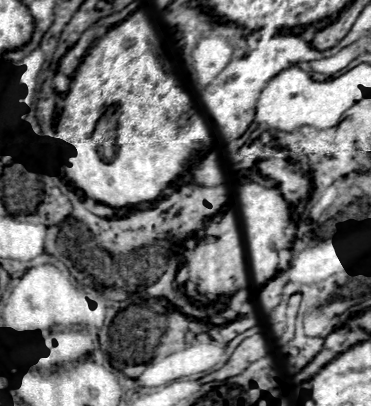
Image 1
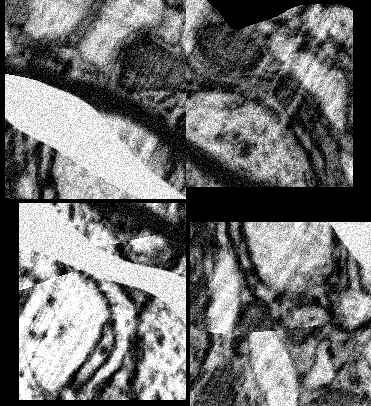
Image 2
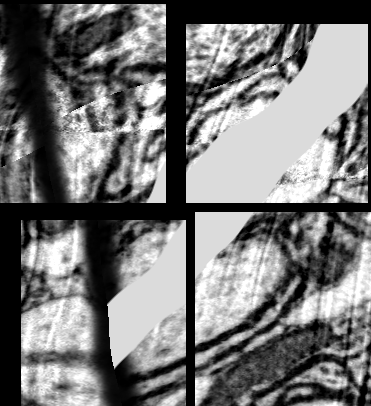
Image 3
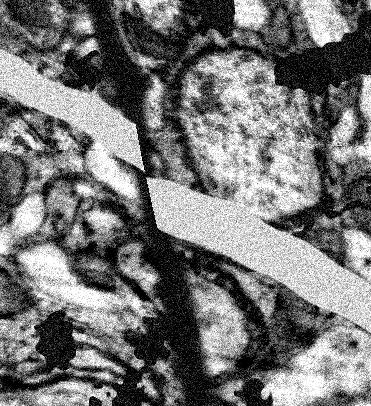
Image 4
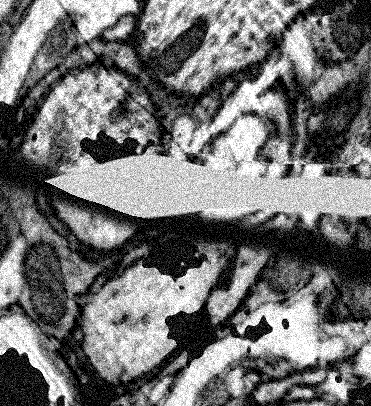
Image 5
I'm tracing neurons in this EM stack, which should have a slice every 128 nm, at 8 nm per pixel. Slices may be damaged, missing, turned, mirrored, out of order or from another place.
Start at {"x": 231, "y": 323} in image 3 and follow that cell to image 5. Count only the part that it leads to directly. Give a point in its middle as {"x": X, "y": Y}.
{"x": 153, "y": 310}

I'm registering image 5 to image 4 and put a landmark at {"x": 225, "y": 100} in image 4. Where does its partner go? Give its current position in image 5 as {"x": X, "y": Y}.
{"x": 118, "y": 117}

